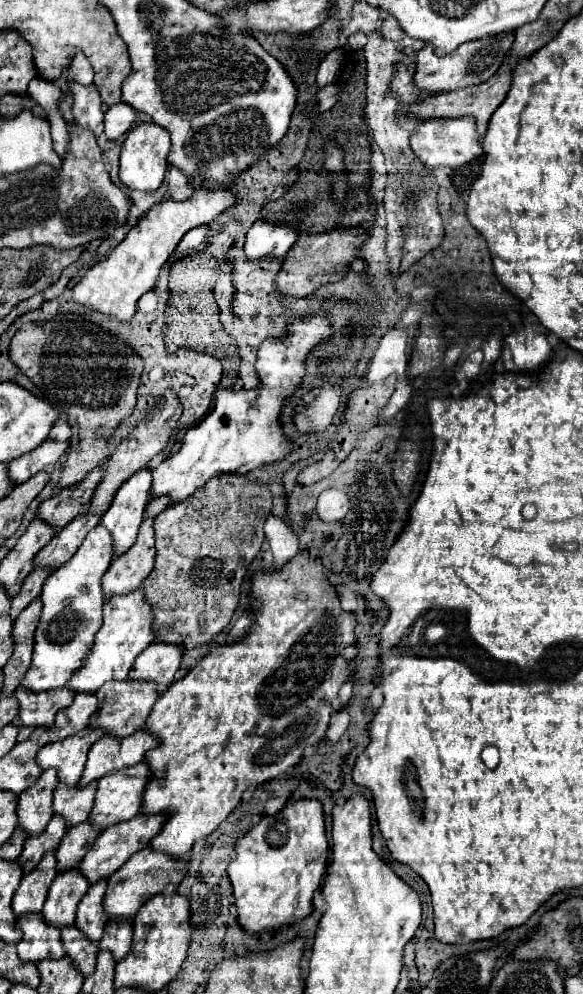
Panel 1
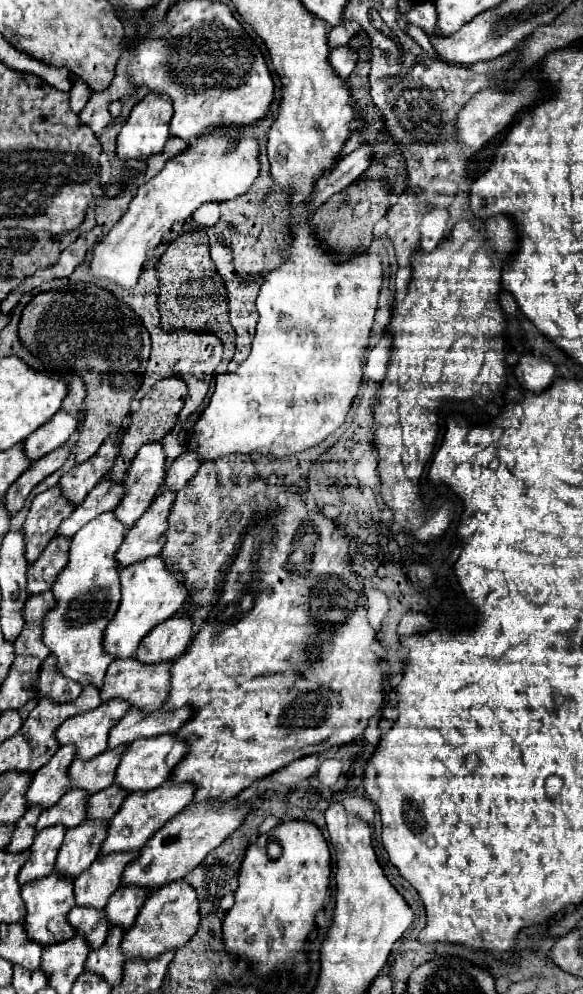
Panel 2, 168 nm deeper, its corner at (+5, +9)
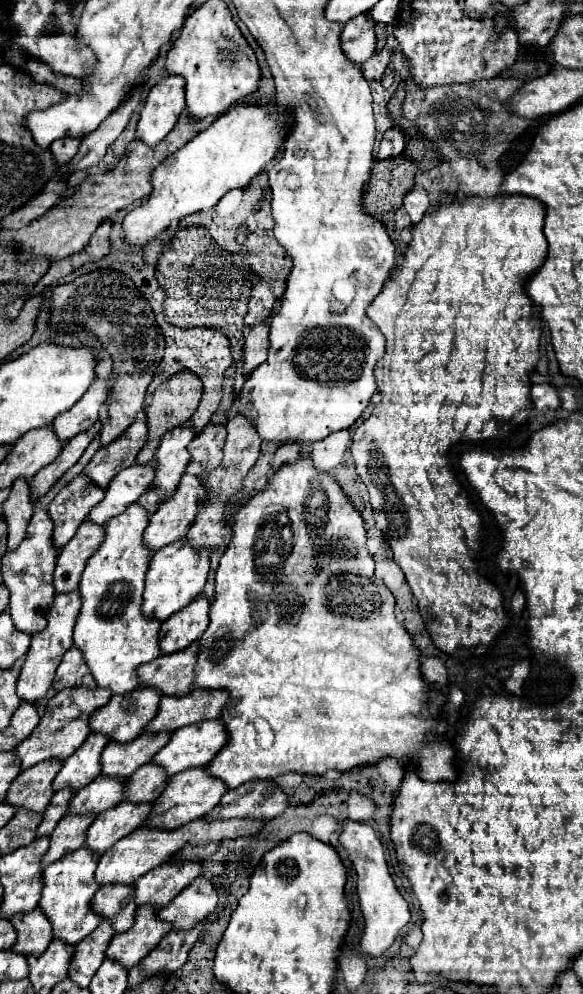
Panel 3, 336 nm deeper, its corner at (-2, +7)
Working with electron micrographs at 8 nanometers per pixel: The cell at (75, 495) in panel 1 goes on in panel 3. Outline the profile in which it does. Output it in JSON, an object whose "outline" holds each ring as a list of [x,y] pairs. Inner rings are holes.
{"outline":[[[135,420],[113,444],[103,446],[95,452],[91,462],[85,466],[83,474],[99,488],[107,490],[113,476],[129,468],[135,462],[137,452],[147,442],[147,424],[145,420]]]}

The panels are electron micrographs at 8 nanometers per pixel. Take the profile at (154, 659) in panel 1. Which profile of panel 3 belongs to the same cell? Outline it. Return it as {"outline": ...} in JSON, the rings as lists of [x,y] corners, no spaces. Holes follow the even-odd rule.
{"outline":[[[199,596],[193,604],[185,606],[181,612],[169,616],[159,630],[159,650],[161,654],[173,654],[185,650],[195,640],[201,638],[209,624],[209,600]]]}

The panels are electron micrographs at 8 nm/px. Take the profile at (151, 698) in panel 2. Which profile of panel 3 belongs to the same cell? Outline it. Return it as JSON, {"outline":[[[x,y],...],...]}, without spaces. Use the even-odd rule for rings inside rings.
{"outline":[[[197,644],[137,666],[137,678],[143,688],[159,690],[161,696],[187,696],[191,692],[195,660]]]}

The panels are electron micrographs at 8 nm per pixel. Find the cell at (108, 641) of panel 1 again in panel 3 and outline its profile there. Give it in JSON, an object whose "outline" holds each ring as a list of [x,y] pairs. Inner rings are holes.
{"outline":[[[177,540],[151,556],[147,574],[145,574],[145,592],[143,592],[143,616],[151,620],[167,620],[171,614],[179,612],[187,604],[191,604],[205,586],[209,572],[209,552],[201,554],[193,552],[185,540]]]}

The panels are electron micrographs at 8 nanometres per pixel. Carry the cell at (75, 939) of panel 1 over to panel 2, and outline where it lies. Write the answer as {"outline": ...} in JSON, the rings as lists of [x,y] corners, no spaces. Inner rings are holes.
{"outline":[[[74,906],[68,914],[72,928],[84,936],[92,948],[100,948],[106,942],[110,926],[106,926],[106,914],[102,910],[86,910],[86,906]]]}

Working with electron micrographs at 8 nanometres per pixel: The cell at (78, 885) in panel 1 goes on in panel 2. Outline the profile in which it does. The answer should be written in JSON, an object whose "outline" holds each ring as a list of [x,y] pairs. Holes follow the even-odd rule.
{"outline":[[[82,822],[68,828],[64,844],[58,852],[56,870],[66,876],[78,876],[84,872],[98,856],[98,846],[106,838],[106,822]]]}

